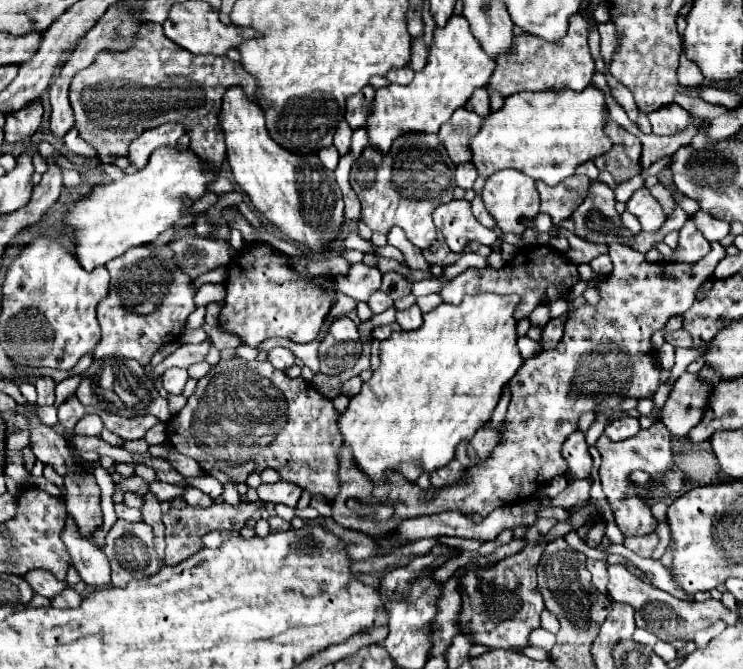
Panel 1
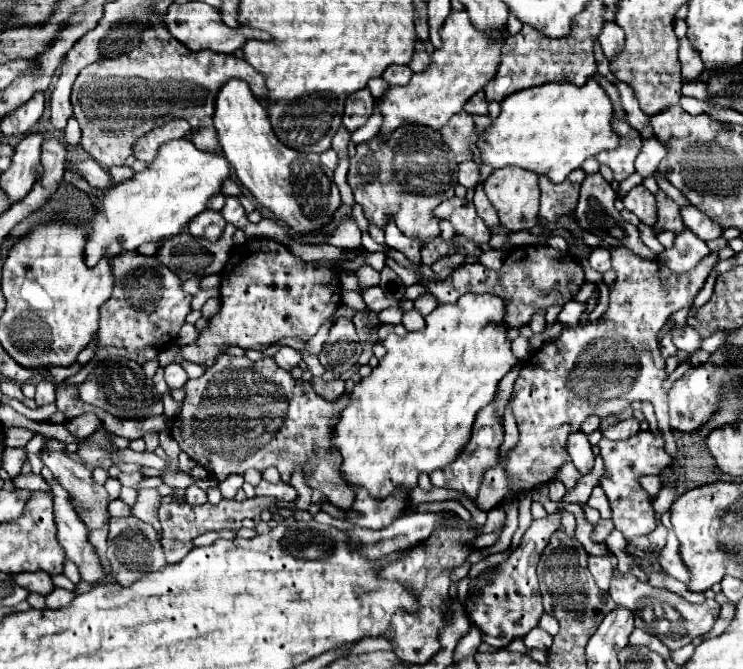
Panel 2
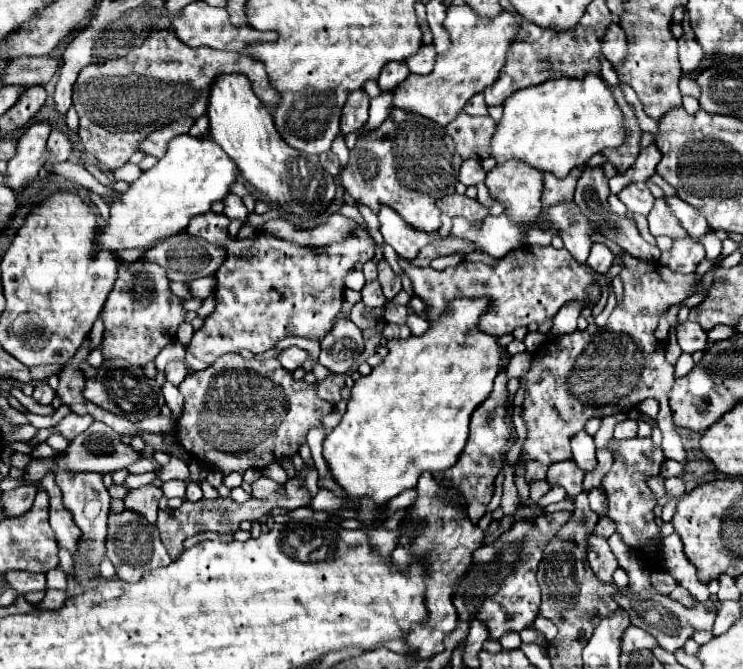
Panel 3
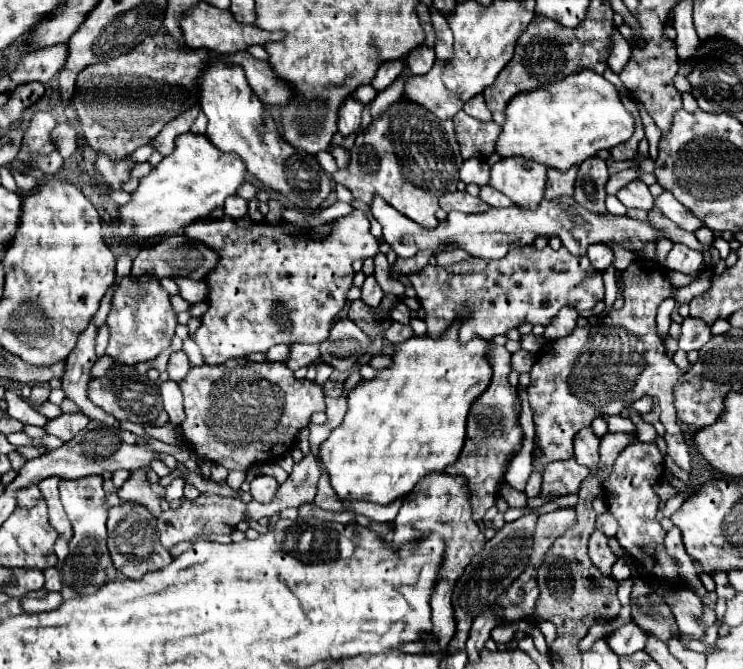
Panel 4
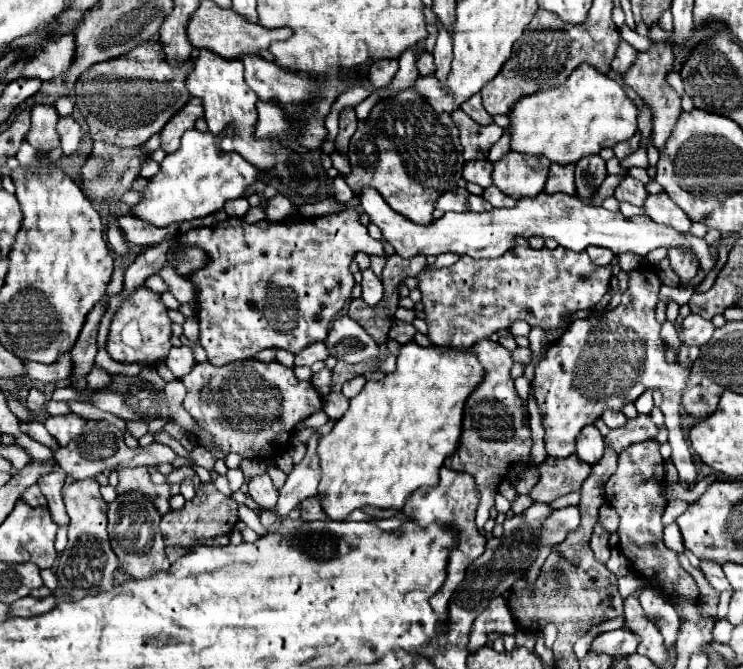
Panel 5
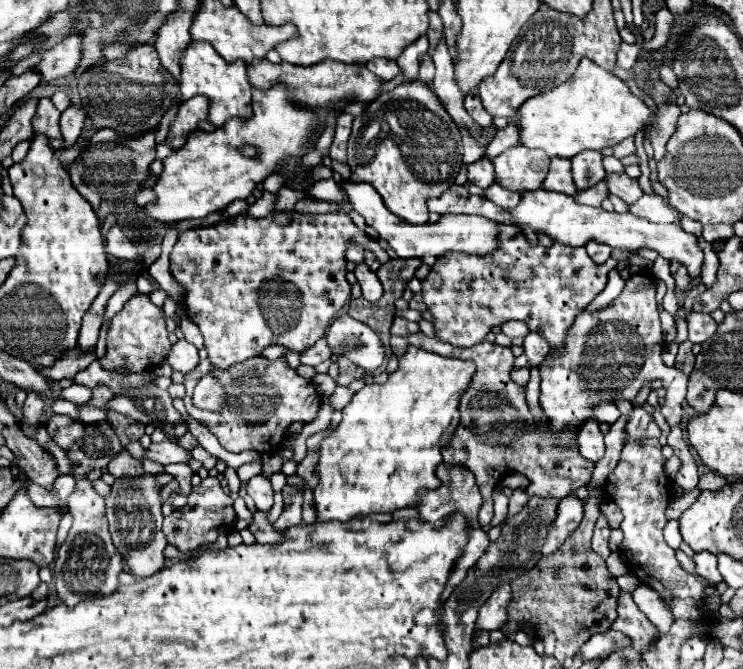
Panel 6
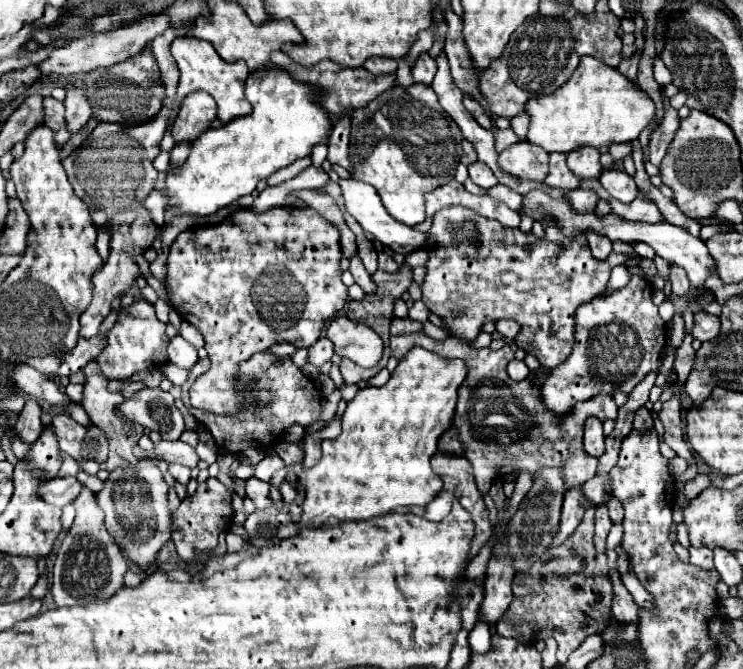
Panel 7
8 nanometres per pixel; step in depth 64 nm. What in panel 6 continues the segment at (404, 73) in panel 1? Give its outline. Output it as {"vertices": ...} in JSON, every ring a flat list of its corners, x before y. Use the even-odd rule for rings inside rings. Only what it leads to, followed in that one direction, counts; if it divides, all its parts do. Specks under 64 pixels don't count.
{"vertices":[[370,60,366,66,368,66,370,72,374,72,384,82,392,80,398,74,398,70,400,70,394,60]]}

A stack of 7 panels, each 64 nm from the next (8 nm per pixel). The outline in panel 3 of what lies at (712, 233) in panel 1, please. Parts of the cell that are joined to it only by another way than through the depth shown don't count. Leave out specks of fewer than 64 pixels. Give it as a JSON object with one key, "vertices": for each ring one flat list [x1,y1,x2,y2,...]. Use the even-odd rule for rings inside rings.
{"vertices":[[666,196,666,204,668,204,670,212,678,218,680,226,682,226,694,240,698,240,704,232,710,230,710,228,708,228,708,222,698,214,698,210,692,208,690,204,682,202,680,198,676,198,676,196]]}

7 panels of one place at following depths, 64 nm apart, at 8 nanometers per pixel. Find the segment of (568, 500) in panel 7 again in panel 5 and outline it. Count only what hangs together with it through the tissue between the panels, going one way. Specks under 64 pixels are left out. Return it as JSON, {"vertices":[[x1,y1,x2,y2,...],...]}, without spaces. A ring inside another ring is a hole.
{"vertices":[[578,506,558,508,558,510,552,512,550,518,544,520,544,524,542,524,542,534,540,534,540,552,542,552,542,554,538,556,536,564,530,568,530,572,528,572,528,576,526,576,530,582,536,580,538,570,540,570,540,564,542,564,542,560,550,554,550,550,552,550,556,544,560,544,560,542,568,536,568,532,576,530,578,524,580,524,580,508,578,508]]}

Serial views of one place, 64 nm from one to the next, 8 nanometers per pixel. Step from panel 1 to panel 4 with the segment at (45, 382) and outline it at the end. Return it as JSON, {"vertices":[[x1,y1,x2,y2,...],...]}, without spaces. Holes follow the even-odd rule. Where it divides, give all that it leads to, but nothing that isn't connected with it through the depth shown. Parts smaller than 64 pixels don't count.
{"vertices":[[41,385,32,386,32,394,30,394,28,402,32,402,32,404,40,406,40,404,44,404,44,402,48,400,49,394,50,388,46,388,46,386]]}

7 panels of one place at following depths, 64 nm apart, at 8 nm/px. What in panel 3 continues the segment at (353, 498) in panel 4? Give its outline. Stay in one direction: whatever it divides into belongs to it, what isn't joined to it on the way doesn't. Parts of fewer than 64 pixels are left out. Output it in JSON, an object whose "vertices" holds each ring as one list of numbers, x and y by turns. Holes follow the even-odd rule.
{"vertices":[[454,300,452,306,450,306,450,312,446,316,440,316,440,320,432,322,428,332,424,332,422,336,410,336,408,340,390,340,388,342,388,356,384,358,384,362,380,366,376,366,370,376,364,376,364,378,358,378,352,386,352,396,348,400,348,408,340,420,340,424,326,436,324,440,324,460,332,472,332,478,334,482,344,490,346,498,348,500,360,500,360,498,370,498,374,500,376,504,386,504,388,500,392,500,394,496,402,494,404,490,410,490,410,488,416,488,416,482,420,478,422,472,444,472,446,468,452,468,452,464,456,464,460,452,464,450,464,444,468,440,468,424,470,424,470,416,474,412,474,408,478,404,482,404,490,390,492,390,492,382,498,374,498,370,504,366,504,360,500,358,500,354,504,354,498,344,496,344,496,338,484,334,484,332,478,332,478,318,482,316,482,312,486,312,486,306,488,306,488,300]]}

